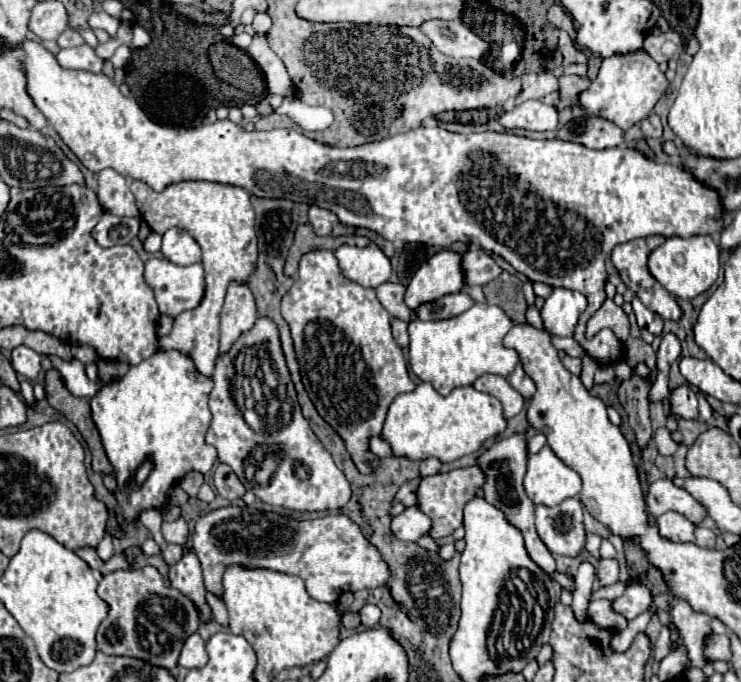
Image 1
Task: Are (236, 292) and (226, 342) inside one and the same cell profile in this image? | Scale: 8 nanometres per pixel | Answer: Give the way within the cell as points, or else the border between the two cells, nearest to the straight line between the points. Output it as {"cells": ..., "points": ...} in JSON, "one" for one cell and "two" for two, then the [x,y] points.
{"cells":"one","points":[[231,317]]}

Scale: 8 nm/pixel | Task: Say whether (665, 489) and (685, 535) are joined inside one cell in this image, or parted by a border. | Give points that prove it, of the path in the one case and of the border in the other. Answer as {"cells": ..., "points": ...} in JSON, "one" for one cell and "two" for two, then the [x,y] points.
{"cells":"two","points":[[655,519],[666,512],[674,511],[682,514],[692,524],[696,525]]}

